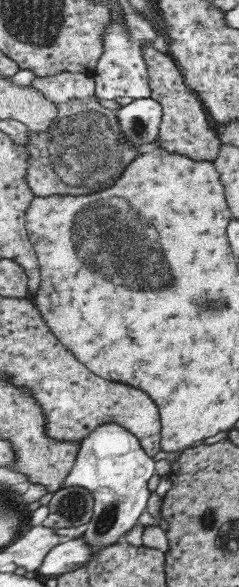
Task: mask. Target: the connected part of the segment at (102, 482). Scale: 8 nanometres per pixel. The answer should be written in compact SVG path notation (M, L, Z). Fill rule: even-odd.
M104 422L82 441L76 463L65 477L61 489L85 489L95 503L94 517L82 536L91 546L106 547L140 525L138 519L148 509L152 492L148 481L154 477L154 460L145 452L140 440L116 422Z

